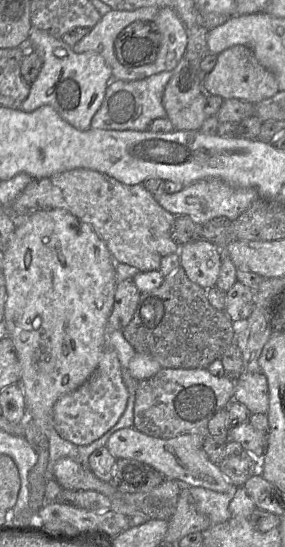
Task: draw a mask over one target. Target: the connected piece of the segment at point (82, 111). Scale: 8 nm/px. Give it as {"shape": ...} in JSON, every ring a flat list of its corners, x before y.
{"shape":[[34,26,30,28,27,46,42,54,44,61,38,77,31,83,30,93,22,103,21,109,32,112,41,106,50,105,76,129,90,129,92,118,100,108,107,86,113,79,112,70,104,58,92,51,75,53,72,47,60,38,55,38]]}

